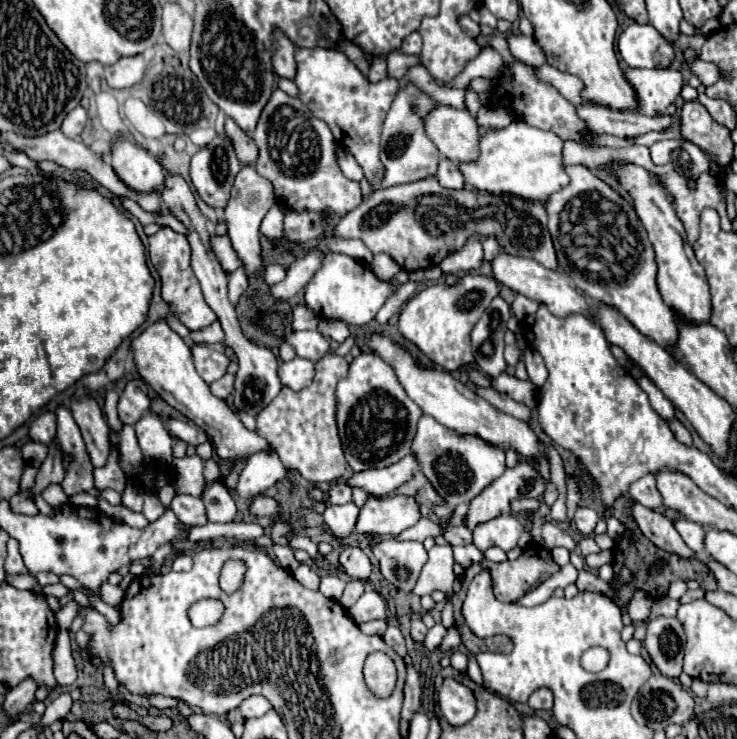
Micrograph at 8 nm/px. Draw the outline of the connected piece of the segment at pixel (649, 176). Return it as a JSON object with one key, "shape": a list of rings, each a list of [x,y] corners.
{"shape":[[[608,161],[604,167],[610,171],[612,177],[616,177],[620,181],[624,191],[632,197],[634,209],[636,209],[644,229],[648,231],[650,243],[656,253],[658,289],[660,289],[664,303],[668,307],[672,307],[674,311],[678,311],[682,315],[682,319],[686,319],[686,321],[708,321],[712,305],[710,305],[710,293],[708,293],[708,281],[706,281],[704,269],[700,267],[700,263],[696,263],[694,251],[686,239],[684,225],[678,219],[660,179],[654,173],[646,171],[644,167],[628,163],[628,161]]]}

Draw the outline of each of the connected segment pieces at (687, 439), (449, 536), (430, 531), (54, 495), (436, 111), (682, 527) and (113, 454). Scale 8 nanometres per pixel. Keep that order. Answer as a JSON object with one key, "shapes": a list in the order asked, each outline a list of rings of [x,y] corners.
{"shapes":[[[[674,417],[672,421],[668,421],[668,425],[670,425],[670,429],[672,429],[672,433],[676,435],[676,439],[680,441],[680,443],[684,443],[684,445],[692,445],[692,435],[690,435],[690,431]]],[[[454,525],[442,527],[442,535],[450,545],[468,545],[468,543],[472,543],[472,531],[464,525],[460,525],[460,527],[454,527]]],[[[422,517],[416,525],[412,525],[412,527],[400,533],[397,540],[424,541],[426,537],[434,537],[434,535],[440,535],[440,525],[428,525],[426,527],[426,521]]],[[[52,485],[52,487],[44,489],[44,491],[42,491],[42,497],[44,497],[46,503],[50,503],[50,505],[54,505],[54,507],[60,507],[62,503],[68,503],[68,497],[64,495],[64,491],[62,491],[60,485]]],[[[434,105],[424,119],[424,129],[438,151],[450,161],[464,163],[476,159],[476,143],[480,133],[478,123],[468,109]]],[[[678,519],[674,521],[674,529],[680,533],[680,537],[684,539],[684,543],[694,551],[694,553],[700,553],[704,551],[704,527],[694,523],[694,521],[688,521],[688,519]]],[[[110,445],[110,455],[104,467],[94,469],[94,487],[100,489],[114,489],[118,493],[124,493],[128,485],[128,475],[122,471],[120,467],[120,459],[118,459],[118,447]]]]}

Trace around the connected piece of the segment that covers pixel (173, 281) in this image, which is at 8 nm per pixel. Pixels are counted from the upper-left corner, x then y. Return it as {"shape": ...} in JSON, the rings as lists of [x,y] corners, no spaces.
{"shape":[[[160,227],[158,233],[150,235],[148,237],[150,261],[154,265],[154,269],[158,271],[160,275],[160,281],[162,281],[162,299],[168,303],[168,305],[174,305],[176,307],[176,313],[178,313],[178,319],[188,327],[188,329],[202,329],[202,327],[208,327],[214,319],[216,319],[216,313],[208,307],[208,303],[204,301],[204,295],[202,295],[202,289],[200,289],[200,283],[198,279],[194,277],[194,271],[192,271],[192,249],[190,249],[190,243],[184,235],[172,231],[170,227]]]}

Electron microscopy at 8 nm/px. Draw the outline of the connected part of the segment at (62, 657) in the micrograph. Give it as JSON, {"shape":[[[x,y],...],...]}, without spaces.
{"shape":[[[60,629],[56,637],[56,681],[60,685],[72,685],[76,681],[76,667],[74,667],[74,657],[70,651],[70,637],[66,629]]]}

